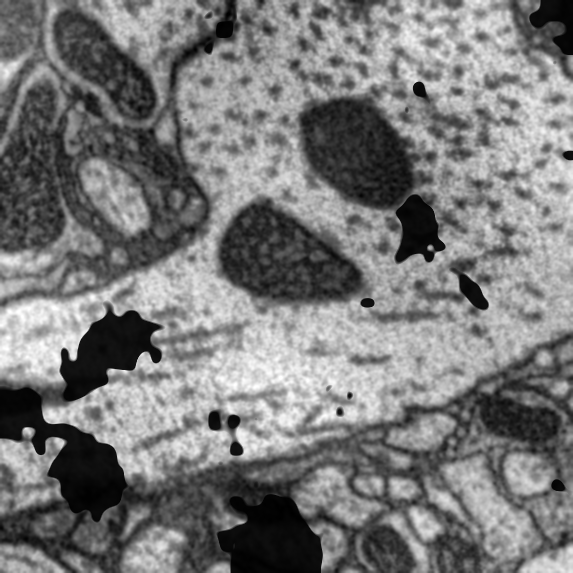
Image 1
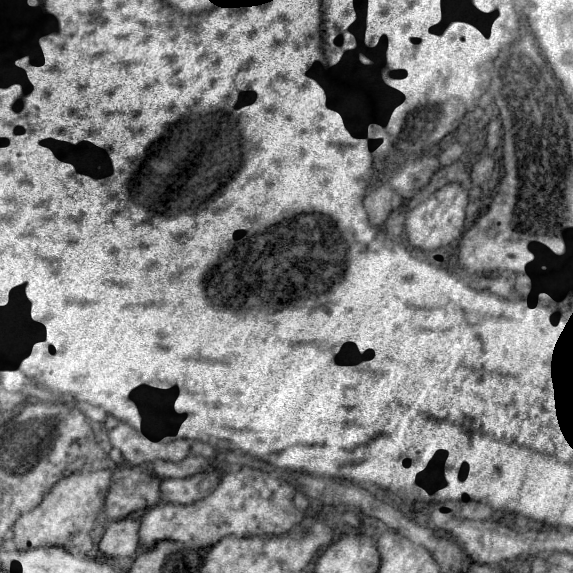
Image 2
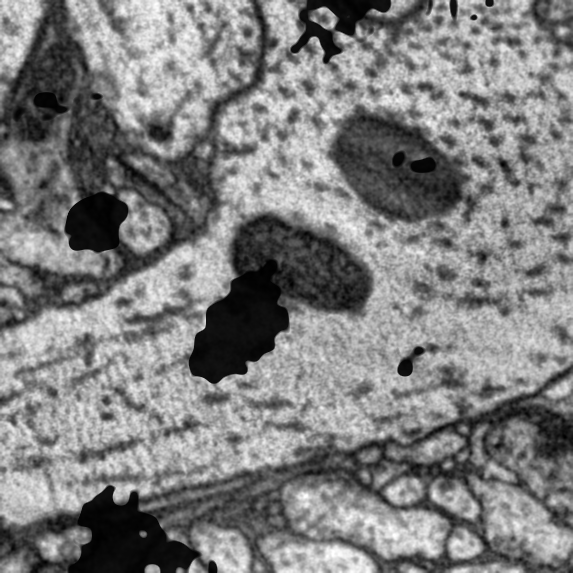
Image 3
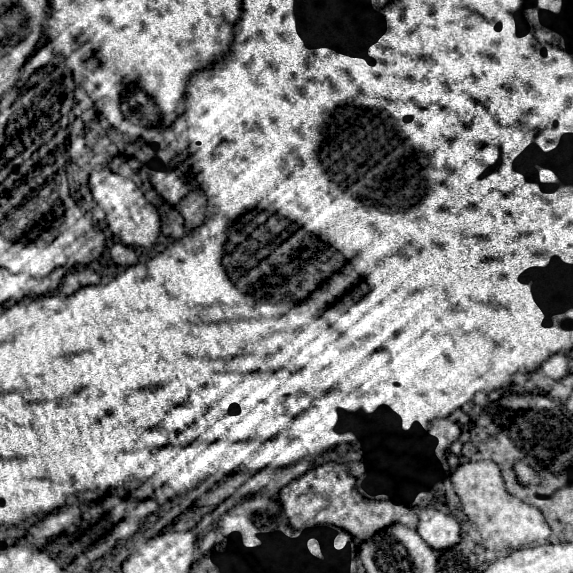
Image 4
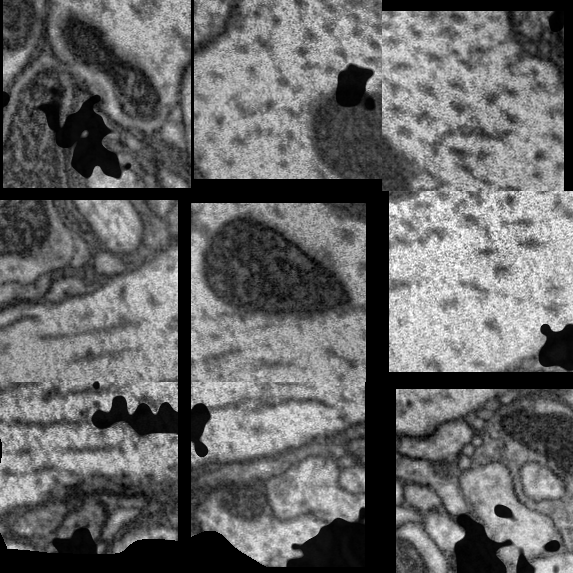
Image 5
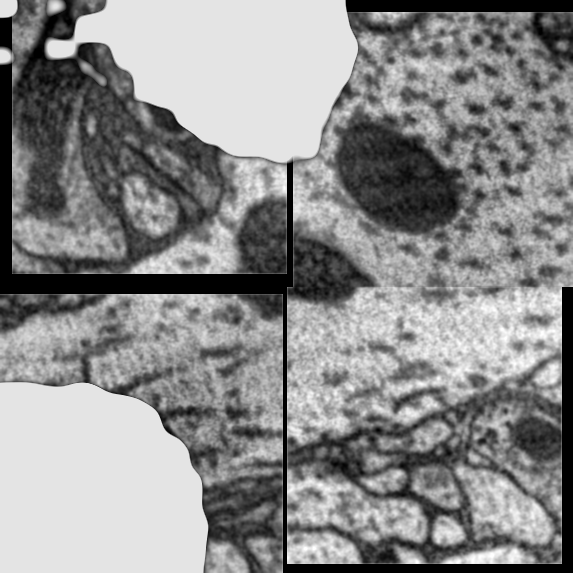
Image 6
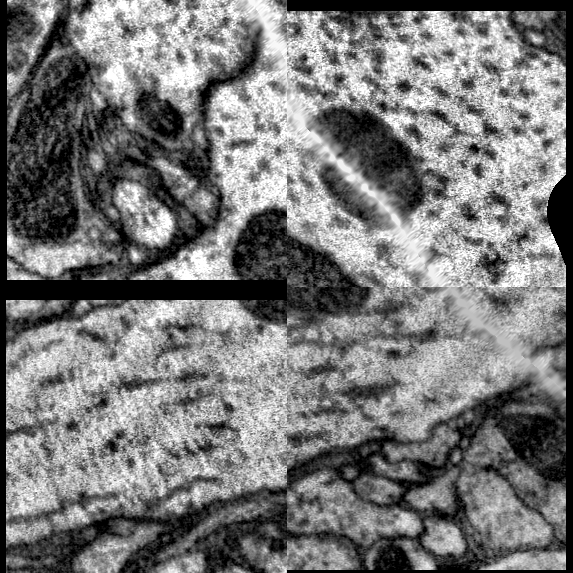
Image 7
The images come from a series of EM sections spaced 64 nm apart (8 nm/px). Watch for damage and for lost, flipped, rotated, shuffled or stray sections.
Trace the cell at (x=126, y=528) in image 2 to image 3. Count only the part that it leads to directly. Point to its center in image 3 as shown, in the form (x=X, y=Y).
(x=463, y=544)

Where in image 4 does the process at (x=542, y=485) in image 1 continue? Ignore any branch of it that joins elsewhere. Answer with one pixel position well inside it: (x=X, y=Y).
(x=524, y=474)

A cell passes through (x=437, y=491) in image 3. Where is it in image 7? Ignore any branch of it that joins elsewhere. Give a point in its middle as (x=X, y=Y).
(x=438, y=497)

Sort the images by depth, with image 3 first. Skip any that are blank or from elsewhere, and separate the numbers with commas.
3, 6, 2, 7, 4, 5, 1

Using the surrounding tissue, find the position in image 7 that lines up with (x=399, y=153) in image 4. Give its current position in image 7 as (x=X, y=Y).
(x=385, y=156)

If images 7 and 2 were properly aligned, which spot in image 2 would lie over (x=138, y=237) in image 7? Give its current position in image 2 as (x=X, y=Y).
(x=447, y=237)

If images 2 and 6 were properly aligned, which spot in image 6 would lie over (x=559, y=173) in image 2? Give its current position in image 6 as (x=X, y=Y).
(x=25, y=160)

